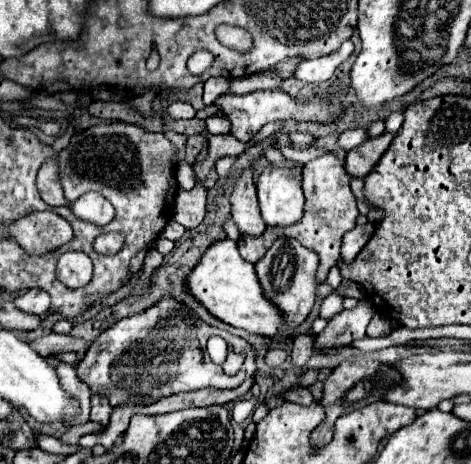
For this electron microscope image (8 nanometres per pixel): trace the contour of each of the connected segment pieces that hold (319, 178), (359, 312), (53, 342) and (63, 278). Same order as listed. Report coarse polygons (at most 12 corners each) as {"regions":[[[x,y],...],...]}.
{"regions":[[[334,154],[308,162],[304,218],[264,236],[242,236],[240,256],[258,262],[276,238],[320,256],[318,280],[356,226],[350,176]],[[368,300],[330,318],[316,346],[346,346],[366,336]],[[50,332],[30,346],[40,356],[88,350],[88,342]],[[64,252],[56,278],[68,288],[86,286],[92,260],[84,252]]]}

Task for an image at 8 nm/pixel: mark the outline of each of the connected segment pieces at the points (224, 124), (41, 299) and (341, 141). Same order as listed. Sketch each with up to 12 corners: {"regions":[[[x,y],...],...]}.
{"regions":[[[224,116],[209,117],[205,121],[212,135],[230,132],[230,121]],[[30,288],[14,304],[30,314],[48,312],[50,296]],[[348,130],[338,136],[338,148],[348,152],[368,138],[366,130]]]}

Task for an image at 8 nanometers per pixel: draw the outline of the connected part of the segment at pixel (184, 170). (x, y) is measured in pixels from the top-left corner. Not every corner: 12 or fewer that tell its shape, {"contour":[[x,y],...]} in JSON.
{"contour":[[178,162],[176,178],[182,190],[196,182],[192,164]]}

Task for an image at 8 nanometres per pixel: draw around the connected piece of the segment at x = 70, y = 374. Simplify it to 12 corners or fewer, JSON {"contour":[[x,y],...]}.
{"contour":[[58,360],[60,384],[80,400],[76,422],[88,422],[90,388],[76,376],[76,368]]}

